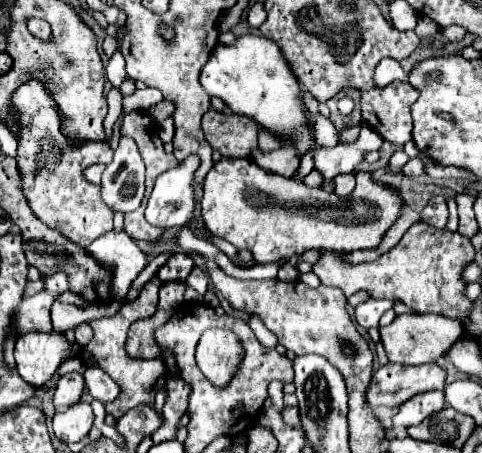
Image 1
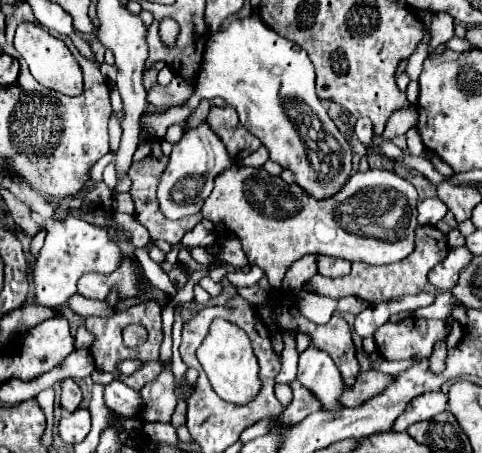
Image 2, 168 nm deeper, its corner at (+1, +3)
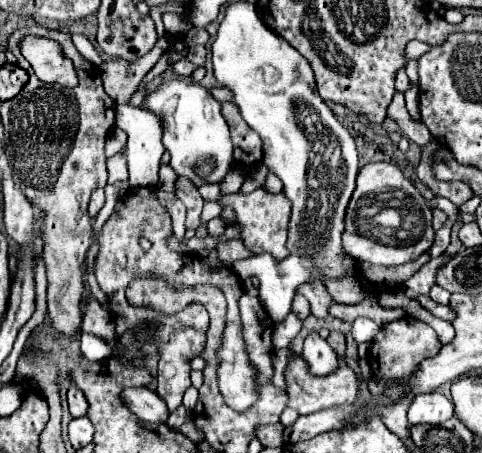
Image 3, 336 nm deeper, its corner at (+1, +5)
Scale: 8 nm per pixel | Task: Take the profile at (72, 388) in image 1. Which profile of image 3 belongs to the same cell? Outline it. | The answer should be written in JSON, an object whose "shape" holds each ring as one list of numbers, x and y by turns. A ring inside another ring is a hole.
{"shape":[[72,384,70,390,68,390,68,410,70,410,72,418,86,416,86,410,88,410,88,402,86,402,84,394,82,394,80,388,76,388,74,384]]}

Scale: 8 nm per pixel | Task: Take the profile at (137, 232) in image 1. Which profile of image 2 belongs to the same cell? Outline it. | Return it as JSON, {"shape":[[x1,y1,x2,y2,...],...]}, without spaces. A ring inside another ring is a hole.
{"shape":[[144,142,142,146,138,146,136,154,134,154,134,162,128,170,128,176,132,178,132,188,130,188,130,194,134,198,134,204,136,204,136,220,150,232,150,238,152,240,166,240,170,244,178,244,182,240,182,236,186,232,190,232,200,220,202,220,202,212,194,214,194,216,188,216,188,218,180,218,180,220,168,220,164,214,160,214,162,210,158,208,158,198,156,198,156,188,158,188,158,182,160,182,160,176,164,174,168,166,168,158,162,154,160,150,160,142]]}

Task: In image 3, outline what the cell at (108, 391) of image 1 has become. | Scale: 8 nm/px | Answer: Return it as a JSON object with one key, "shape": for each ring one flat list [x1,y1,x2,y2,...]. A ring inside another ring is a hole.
{"shape":[[124,388,124,392,120,392,120,400,142,422,166,422,170,416,164,400,150,388]]}

